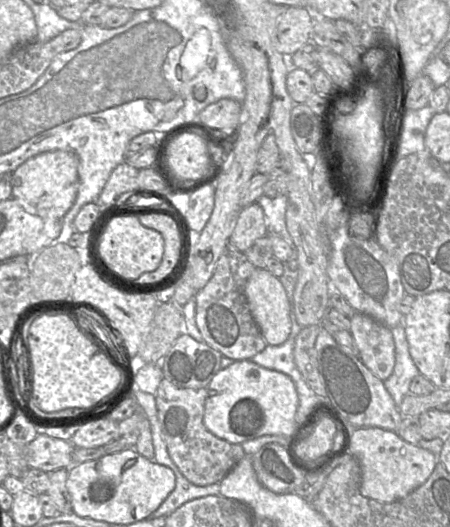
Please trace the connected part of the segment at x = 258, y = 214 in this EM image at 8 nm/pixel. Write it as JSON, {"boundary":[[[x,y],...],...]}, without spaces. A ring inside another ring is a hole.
{"boundary":[[[255,202],[241,210],[229,243],[244,253],[256,240],[267,234],[267,222],[263,209]]]}

